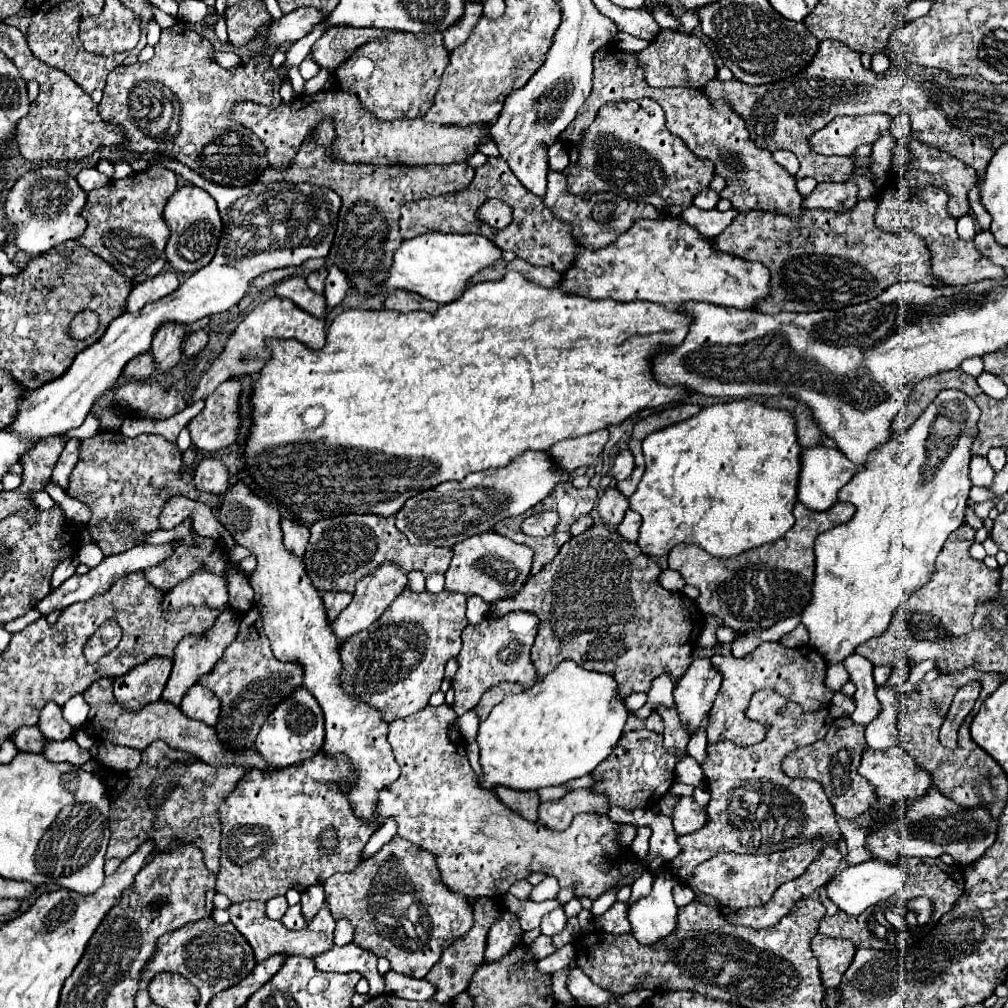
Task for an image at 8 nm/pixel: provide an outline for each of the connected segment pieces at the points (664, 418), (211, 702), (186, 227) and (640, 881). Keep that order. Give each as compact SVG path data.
M679 404L679 406L667 408L659 414L651 414L647 418L643 418L641 422L637 422L633 428L633 434L631 434L631 442L629 442L629 448L635 456L635 470L633 472L637 472L637 476L641 476L645 470L645 462L643 462L643 454L641 454L641 442L647 434L661 430L661 428L667 428L671 424L677 424L681 420L687 420L687 418L695 416L699 410L701 410L701 406L697 406L697 404Z
M195 684L191 690L187 690L185 700L181 700L179 708L187 718L205 722L207 726L215 726L221 702L209 688Z
M185 184L167 200L163 218L171 230L165 256L175 272L193 274L201 270L201 266L207 266L213 260L213 254L217 252L221 238L221 218L217 214L217 204L209 196L209 192L201 190L195 184Z
M645 870L631 886L631 900L629 902L635 902L637 898L643 898L643 896L649 896L651 894L651 886L653 886L655 878L653 878L653 872L651 870Z

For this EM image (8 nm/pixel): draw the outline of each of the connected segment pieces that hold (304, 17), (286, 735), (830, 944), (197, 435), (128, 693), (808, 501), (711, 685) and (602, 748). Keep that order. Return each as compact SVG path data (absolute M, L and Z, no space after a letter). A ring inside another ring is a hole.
M313 8L293 10L289 14L285 14L281 20L271 22L271 28L269 28L269 34L265 36L263 46L277 48L283 44L293 44L299 38L303 38L315 26L315 22L323 22L323 20L325 20L325 16L317 14L317 10L313 10Z
M301 688L293 698L287 698L287 702L281 702L273 714L269 714L269 722L261 728L261 734L257 738L257 752L275 768L291 766L297 762L303 762L307 758L313 758L317 752L321 752L321 746L325 742L325 726L323 726L323 710L319 708L317 700L309 690Z
M817 934L811 940L811 950L813 956L819 960L819 970L821 970L821 980L825 988L837 988L841 982L841 976L849 968L855 946L849 940L839 940L839 938L829 938L823 934Z
M237 380L223 382L207 400L205 408L189 420L191 444L199 452L215 452L235 442L239 430L237 398L241 384Z
M149 658L147 662L133 666L129 674L113 678L115 698L127 710L137 710L161 698L169 674L171 658Z
M811 446L801 452L801 474L799 474L799 502L803 502L809 510L823 512L829 510L837 502L837 492L849 482L849 478L857 472L857 466L837 448L827 446Z
M707 658L691 662L687 672L677 682L673 690L675 708L681 724L689 730L689 734L695 734L703 718L709 714L713 700L719 692L719 686L721 686L721 674L713 670L711 660Z
M565 660L533 688L505 696L477 732L483 786L537 790L587 776L611 754L629 718L629 708L617 688L613 676L587 672L577 662Z

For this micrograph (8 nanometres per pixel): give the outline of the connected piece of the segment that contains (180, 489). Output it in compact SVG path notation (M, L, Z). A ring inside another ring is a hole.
M99 432L81 442L79 462L69 476L69 496L89 504L93 516L87 530L93 542L105 556L119 554L139 544L143 532L159 528L159 512L169 496L185 494L193 500L209 504L213 510L219 506L219 496L199 492L193 484L191 468L179 476L181 454L175 444L169 444L163 436L141 434L125 438L119 432Z

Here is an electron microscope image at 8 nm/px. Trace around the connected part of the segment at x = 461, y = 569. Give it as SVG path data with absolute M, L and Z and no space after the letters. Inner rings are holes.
M495 532L471 536L459 542L453 550L455 556L451 560L449 570L445 572L445 590L451 594L461 592L465 596L481 596L487 604L493 604L499 598L515 596L525 586L531 572L533 550Z

